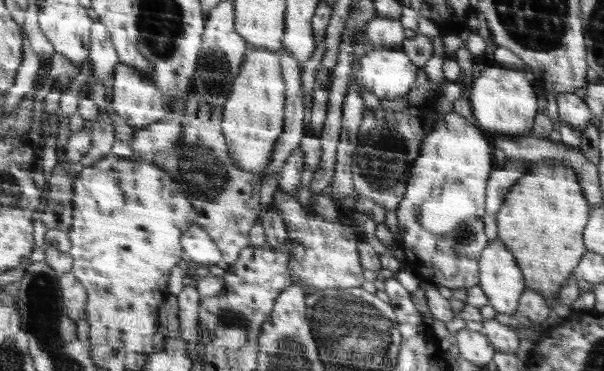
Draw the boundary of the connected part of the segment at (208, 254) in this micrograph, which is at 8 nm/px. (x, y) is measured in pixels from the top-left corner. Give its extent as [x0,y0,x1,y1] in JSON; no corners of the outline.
[183,224,222,266]

